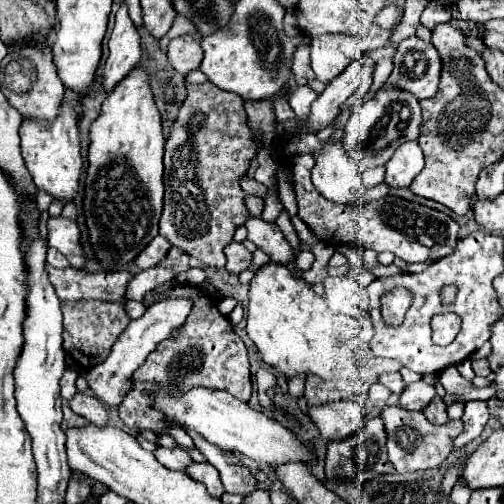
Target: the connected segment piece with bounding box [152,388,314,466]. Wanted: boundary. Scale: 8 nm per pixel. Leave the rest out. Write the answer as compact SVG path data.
M192 388L180 396L170 396L168 392L156 394L152 400L154 408L162 410L168 418L180 422L186 428L196 430L202 434L210 444L216 444L222 450L238 452L262 466L280 466L288 462L312 462L312 450L308 450L288 428L280 426L276 420L268 418L262 412L252 410L246 402L232 398L228 392L222 390L208 390L208 388Z

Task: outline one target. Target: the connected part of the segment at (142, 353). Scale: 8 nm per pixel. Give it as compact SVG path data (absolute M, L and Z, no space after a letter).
M180 298L180 300L164 300L164 302L158 302L154 306L150 306L142 318L138 320L132 320L126 330L118 336L110 356L90 368L88 372L84 372L84 378L88 380L88 386L92 388L94 396L104 402L108 408L118 408L126 396L126 392L130 390L128 386L128 378L136 372L136 368L140 368L146 360L146 356L162 342L166 340L176 328L180 328L184 324L184 320L188 318L190 314L190 308L192 308L192 302L188 302L186 298Z

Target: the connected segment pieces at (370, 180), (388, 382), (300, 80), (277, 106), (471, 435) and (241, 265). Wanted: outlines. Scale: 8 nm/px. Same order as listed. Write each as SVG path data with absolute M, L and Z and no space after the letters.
M372 168L372 170L362 172L362 182L364 182L366 190L378 186L380 182L384 182L384 168Z
M400 372L382 374L382 376L380 376L380 384L384 384L386 388L390 388L394 394L402 394L402 392L404 392L404 388L406 388L406 384L404 384L404 380L402 380Z
M308 46L298 48L298 52L294 54L292 70L294 70L294 80L298 86L307 85L310 80L314 80L314 74L310 68L310 48Z
M282 95L274 102L274 116L276 116L276 122L284 122L284 120L294 118L294 110L290 108L285 95Z
M466 402L462 422L464 422L464 432L456 438L456 442L452 442L452 452L462 450L464 446L474 442L482 434L484 426L488 422L488 406L486 406L486 402Z
M232 240L232 242L226 246L224 252L226 252L226 258L228 258L228 262L226 262L226 270L228 270L228 272L240 274L242 270L250 268L250 264L252 264L252 254L244 248L244 244Z

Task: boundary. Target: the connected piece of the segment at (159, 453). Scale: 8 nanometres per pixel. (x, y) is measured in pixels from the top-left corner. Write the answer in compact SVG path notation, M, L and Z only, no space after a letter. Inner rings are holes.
M160 446L160 448L154 450L154 456L168 470L184 470L188 464L192 464L190 454L180 446L176 446L176 448L162 448Z

